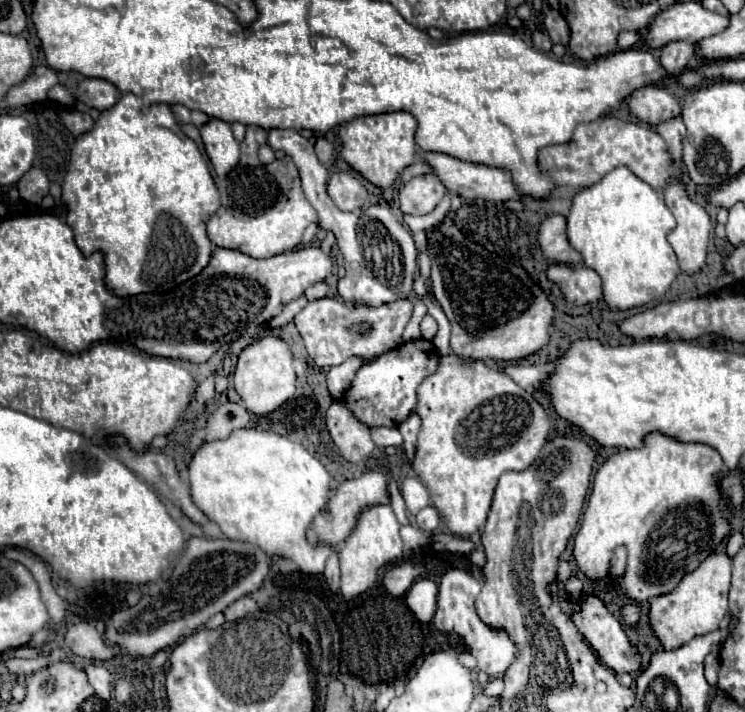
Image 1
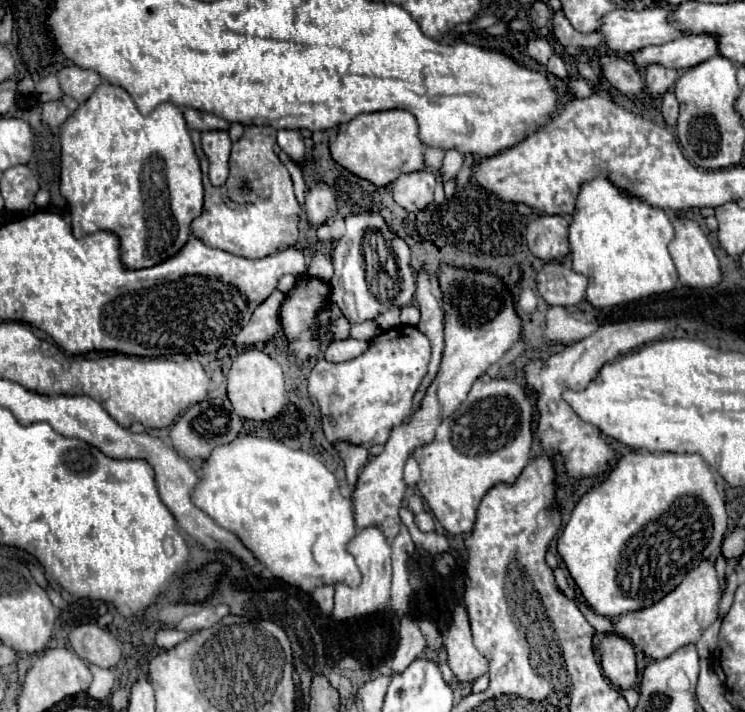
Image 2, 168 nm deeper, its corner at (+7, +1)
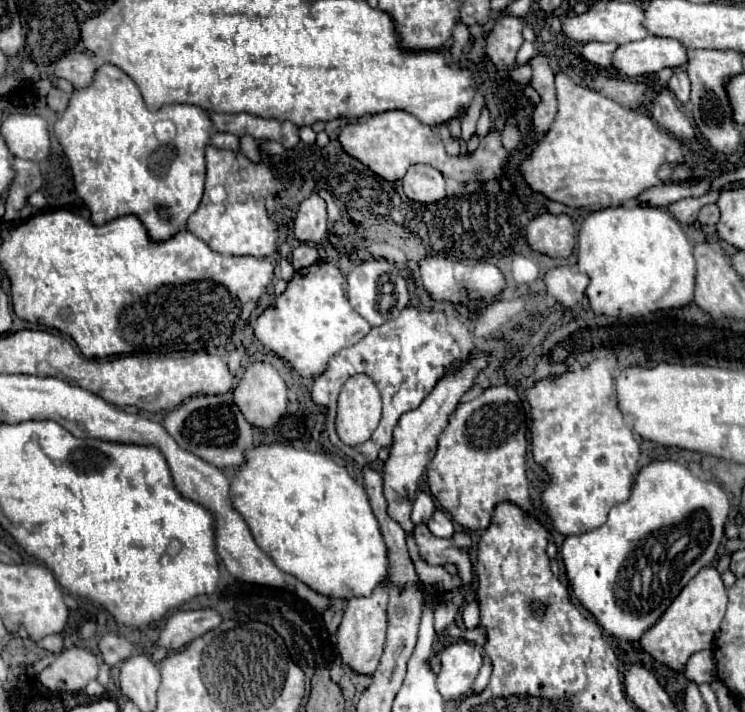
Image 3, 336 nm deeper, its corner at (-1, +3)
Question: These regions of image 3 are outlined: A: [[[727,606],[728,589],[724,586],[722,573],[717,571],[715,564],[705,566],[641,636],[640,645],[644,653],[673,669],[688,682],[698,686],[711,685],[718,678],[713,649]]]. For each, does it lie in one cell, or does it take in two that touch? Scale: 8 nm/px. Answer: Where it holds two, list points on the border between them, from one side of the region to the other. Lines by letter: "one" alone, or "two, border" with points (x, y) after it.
A: two, border (712, 650), (705, 648), (695, 651), (686, 660), (679, 674)

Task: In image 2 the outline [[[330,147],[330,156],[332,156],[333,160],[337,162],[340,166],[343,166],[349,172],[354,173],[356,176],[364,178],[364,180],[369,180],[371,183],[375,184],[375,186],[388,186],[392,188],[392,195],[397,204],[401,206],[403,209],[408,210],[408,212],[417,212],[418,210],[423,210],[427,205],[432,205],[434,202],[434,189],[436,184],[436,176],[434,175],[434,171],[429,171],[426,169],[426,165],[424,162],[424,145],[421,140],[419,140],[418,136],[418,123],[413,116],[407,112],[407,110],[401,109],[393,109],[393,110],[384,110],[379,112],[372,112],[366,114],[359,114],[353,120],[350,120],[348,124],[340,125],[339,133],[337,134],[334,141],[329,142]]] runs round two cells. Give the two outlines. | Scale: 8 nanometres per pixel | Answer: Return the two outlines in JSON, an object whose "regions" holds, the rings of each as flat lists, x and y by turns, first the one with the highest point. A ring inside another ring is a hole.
{"regions":[[[393,109,366,114,359,114,348,124,340,125,339,133,334,141,329,142,330,156,340,166,356,176,369,180,375,186,388,186,401,174,426,169,424,162,424,145,418,136,418,123,407,110]],[[421,171,401,174,390,183,392,195,397,204,408,212,423,210,434,202,436,176,434,171]]]}

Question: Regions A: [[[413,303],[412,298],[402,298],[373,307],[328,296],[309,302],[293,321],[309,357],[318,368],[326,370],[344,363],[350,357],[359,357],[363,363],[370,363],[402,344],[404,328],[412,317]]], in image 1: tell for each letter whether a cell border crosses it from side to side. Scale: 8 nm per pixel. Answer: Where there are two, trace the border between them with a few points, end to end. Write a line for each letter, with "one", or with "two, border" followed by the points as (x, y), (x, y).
A: one

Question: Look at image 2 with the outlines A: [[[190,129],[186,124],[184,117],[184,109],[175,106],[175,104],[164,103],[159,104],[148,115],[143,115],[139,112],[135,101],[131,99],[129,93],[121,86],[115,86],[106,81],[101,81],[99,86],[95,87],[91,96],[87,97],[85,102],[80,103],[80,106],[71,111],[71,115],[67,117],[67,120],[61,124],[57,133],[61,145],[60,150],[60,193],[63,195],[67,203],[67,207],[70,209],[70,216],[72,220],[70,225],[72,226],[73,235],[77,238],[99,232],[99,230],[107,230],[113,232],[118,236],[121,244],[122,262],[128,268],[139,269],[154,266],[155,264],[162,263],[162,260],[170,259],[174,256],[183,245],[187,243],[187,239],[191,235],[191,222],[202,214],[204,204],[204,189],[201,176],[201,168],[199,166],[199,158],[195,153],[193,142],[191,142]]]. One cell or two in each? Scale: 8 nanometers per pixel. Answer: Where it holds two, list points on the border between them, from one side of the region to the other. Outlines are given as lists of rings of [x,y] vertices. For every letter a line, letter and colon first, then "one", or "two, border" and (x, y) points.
A: one

